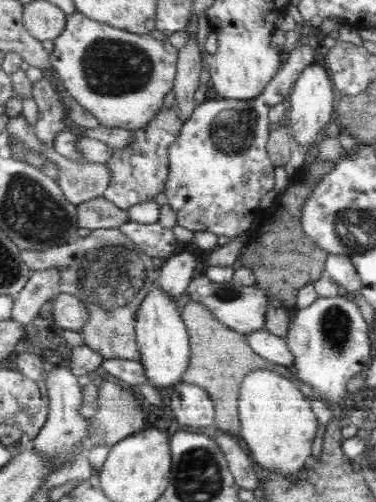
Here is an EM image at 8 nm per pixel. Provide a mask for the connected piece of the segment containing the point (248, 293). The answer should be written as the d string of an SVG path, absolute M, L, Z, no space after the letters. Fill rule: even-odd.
M207 275L194 278L187 288L191 301L199 301L202 305L207 305L224 325L238 333L249 334L265 327L266 310L271 303L267 290L260 289L255 285L239 285L235 282L216 283Z

